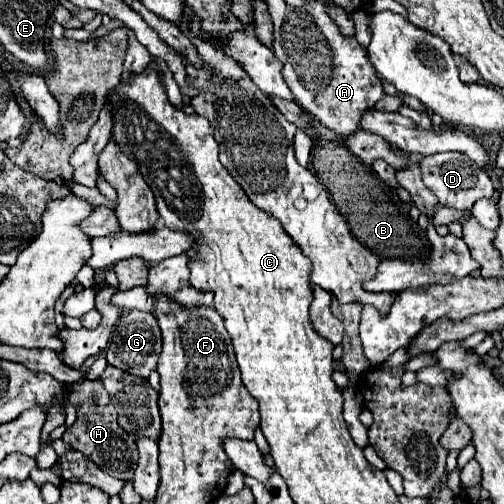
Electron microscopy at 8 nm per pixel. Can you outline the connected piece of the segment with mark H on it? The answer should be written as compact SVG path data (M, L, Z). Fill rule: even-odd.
M83 381L83 383L75 383L73 385L73 393L69 395L69 403L75 405L77 409L77 421L65 431L63 441L69 443L73 449L85 453L89 459L93 459L97 465L101 465L101 469L105 469L105 473L123 479L123 481L131 481L133 479L133 471L137 467L137 445L135 439L119 427L117 423L117 411L109 401L109 393L103 389L103 385L99 381Z

